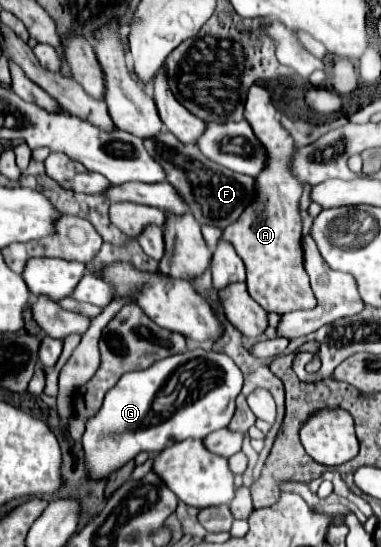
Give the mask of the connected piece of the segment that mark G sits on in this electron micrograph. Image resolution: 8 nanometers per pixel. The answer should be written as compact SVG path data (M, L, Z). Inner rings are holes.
M186 350L158 360L146 370L128 372L106 394L100 412L86 422L82 446L92 478L104 478L124 466L138 452L160 452L174 442L226 428L234 414L234 400L242 390L240 368L220 352Z

